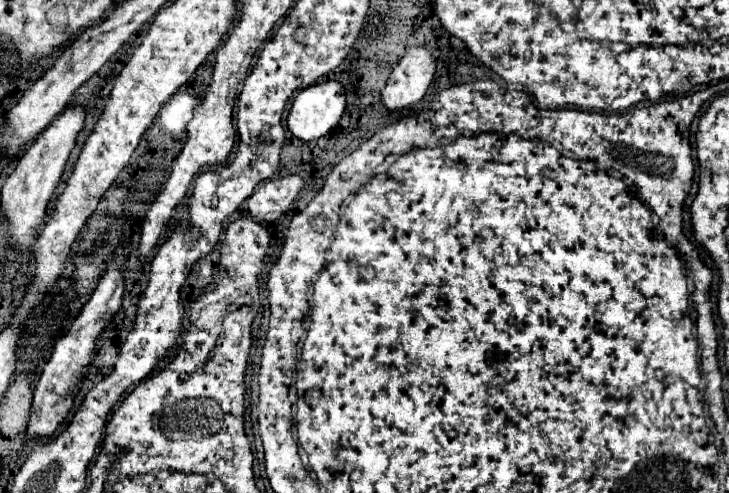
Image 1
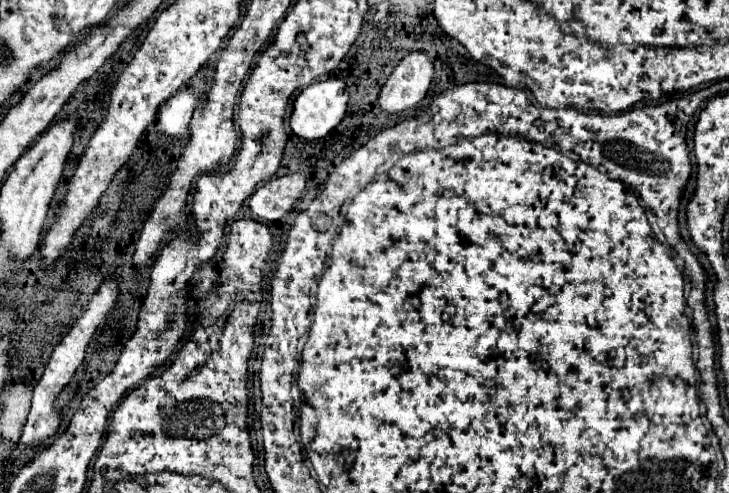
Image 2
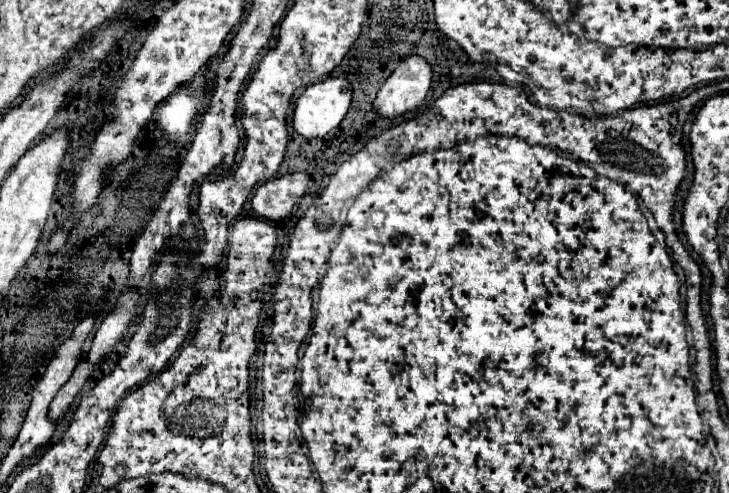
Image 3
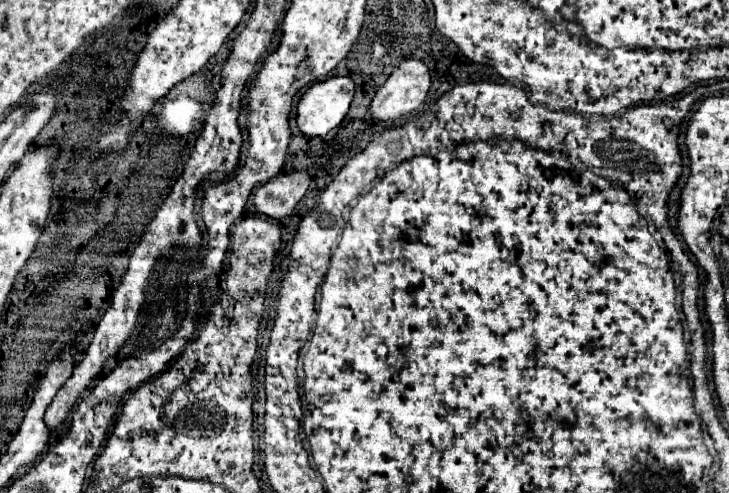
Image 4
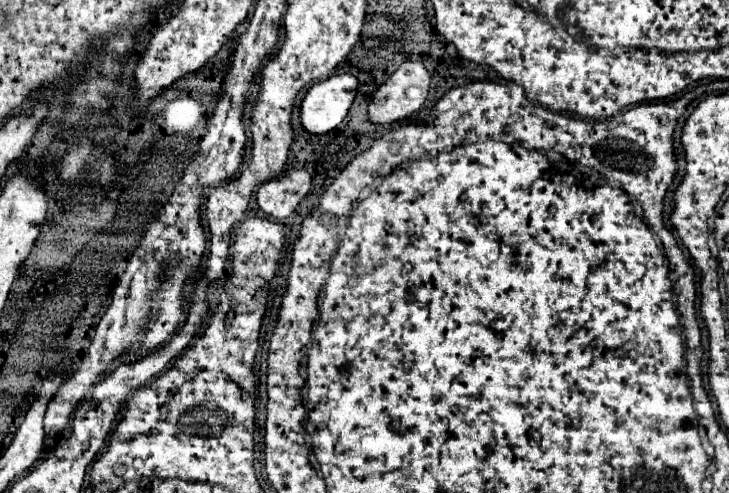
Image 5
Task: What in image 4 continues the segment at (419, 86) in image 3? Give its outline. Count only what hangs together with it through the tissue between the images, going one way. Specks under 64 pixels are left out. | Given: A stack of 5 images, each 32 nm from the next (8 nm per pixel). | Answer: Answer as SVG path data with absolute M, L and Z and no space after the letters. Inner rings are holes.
M408 58L404 60L392 74L390 78L380 86L380 90L376 92L374 100L372 100L372 114L378 120L394 120L400 116L406 116L408 112L420 108L420 104L424 102L426 94L430 88L430 68L416 58Z

